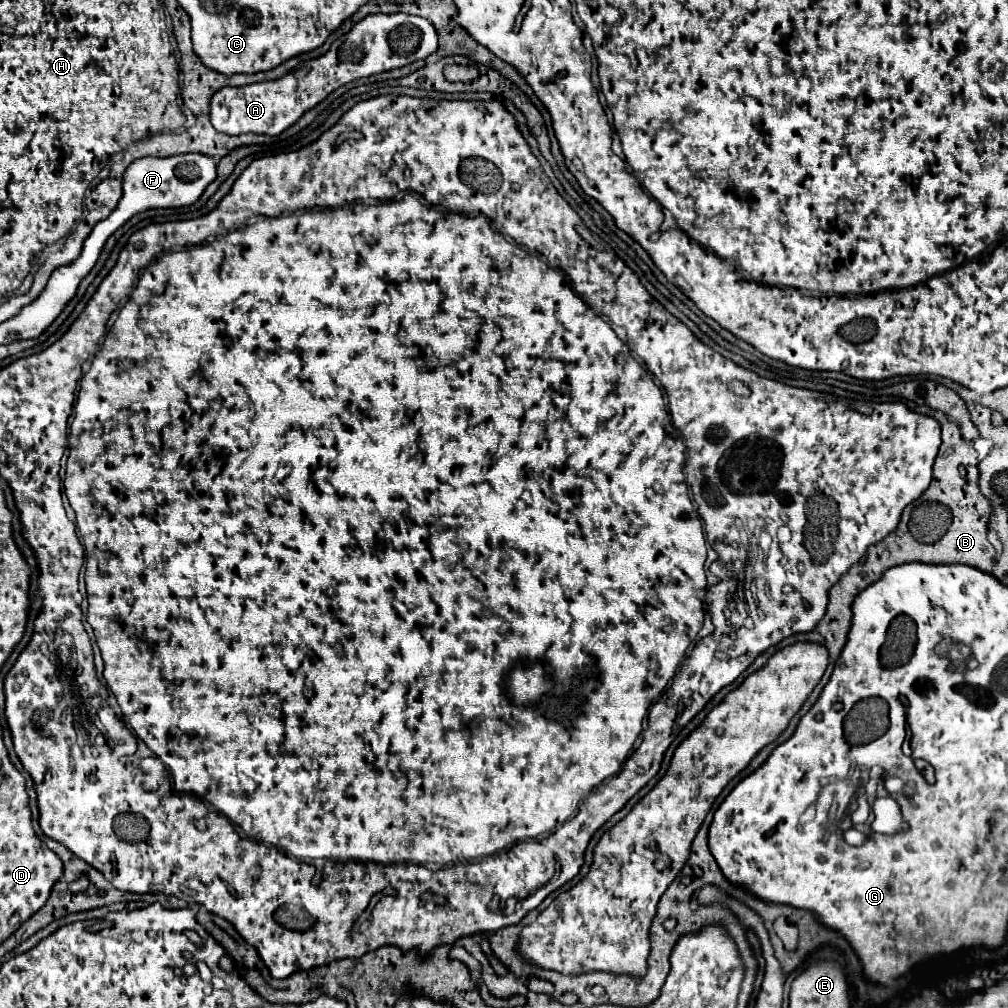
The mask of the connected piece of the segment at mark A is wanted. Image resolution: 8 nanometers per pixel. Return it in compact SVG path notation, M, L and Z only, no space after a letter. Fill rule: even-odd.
M407 13L367 15L353 25L349 33L335 39L325 55L313 59L311 63L299 65L281 79L251 83L245 87L221 87L211 97L211 123L217 131L227 135L279 135L337 87L361 77L427 59L437 51L437 47L437 29L423 17Z

